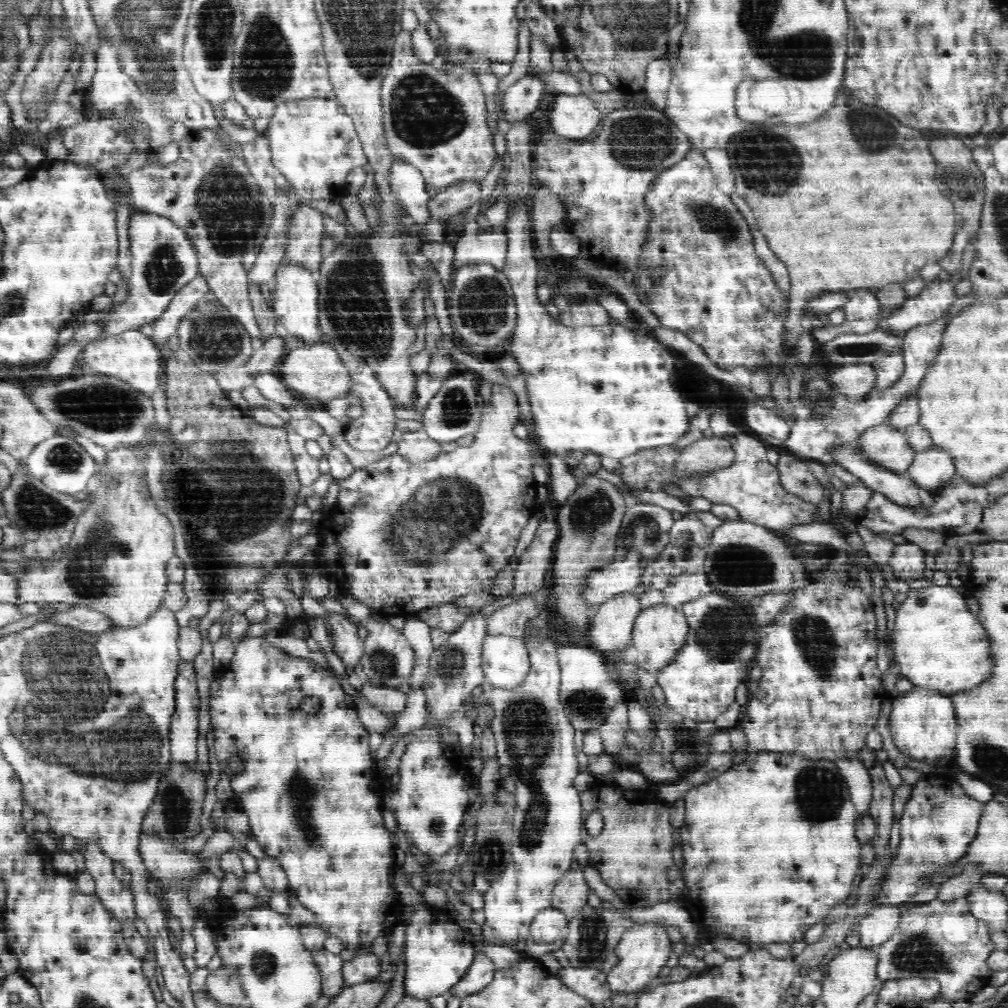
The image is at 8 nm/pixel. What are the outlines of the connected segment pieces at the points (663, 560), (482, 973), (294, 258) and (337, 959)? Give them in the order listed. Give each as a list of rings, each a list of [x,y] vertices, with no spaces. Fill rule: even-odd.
[[[693,511],[676,520],[669,533],[669,544],[657,560],[647,562],[641,574],[641,590],[655,589],[662,591],[667,588],[675,578],[684,573],[693,573],[705,564],[711,538],[716,528],[724,524],[724,519],[713,513]]]
[[[484,952],[476,953],[466,974],[450,989],[450,995],[462,1000],[468,995],[479,992],[492,982],[495,970],[494,963]]]
[[[304,204],[297,206],[290,217],[284,259],[316,273],[323,259],[320,244],[324,232],[324,218],[318,209]]]
[[[312,950],[312,958],[321,976],[321,994],[333,998],[344,990],[342,967],[343,962],[339,954],[322,950]]]

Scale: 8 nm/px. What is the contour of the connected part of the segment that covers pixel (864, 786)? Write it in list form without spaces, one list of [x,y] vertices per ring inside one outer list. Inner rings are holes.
[[[857,758],[834,760],[849,786],[850,799],[860,815],[869,811],[873,798],[873,786],[867,768]]]

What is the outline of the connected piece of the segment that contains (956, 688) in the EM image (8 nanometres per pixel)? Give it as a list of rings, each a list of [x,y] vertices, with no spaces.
[[[930,586],[912,590],[908,598],[896,605],[895,626],[893,630],[894,660],[900,667],[900,676],[906,677],[916,687],[924,687],[951,695],[954,692],[968,691],[982,684],[990,676],[994,660],[991,660],[991,646],[986,631],[978,622],[968,605],[952,586]]]

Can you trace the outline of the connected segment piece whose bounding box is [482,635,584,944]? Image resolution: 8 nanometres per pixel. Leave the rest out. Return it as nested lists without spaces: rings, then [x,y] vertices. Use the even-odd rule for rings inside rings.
[[[524,636],[522,639],[525,641],[525,647],[529,651],[530,656],[530,672],[526,675],[525,682],[519,684],[516,688],[502,689],[496,687],[485,688],[486,696],[490,697],[492,706],[494,708],[494,716],[489,719],[489,728],[493,732],[496,741],[496,757],[501,766],[510,768],[510,775],[514,779],[516,785],[515,799],[517,803],[517,811],[514,814],[514,834],[512,834],[512,862],[514,866],[508,864],[503,872],[497,873],[490,884],[490,888],[484,892],[484,906],[482,908],[484,914],[484,923],[490,926],[495,934],[501,938],[506,944],[516,943],[518,940],[528,940],[530,935],[529,927],[533,917],[544,908],[551,906],[551,896],[553,888],[558,882],[563,873],[568,872],[572,862],[572,852],[578,844],[582,844],[580,840],[580,832],[584,827],[584,820],[582,820],[583,807],[580,793],[574,787],[574,778],[578,776],[580,770],[578,769],[578,759],[576,759],[576,748],[574,747],[574,736],[576,736],[576,729],[570,724],[570,719],[564,712],[564,707],[560,702],[560,666],[559,659],[557,658],[557,648],[554,641],[550,638],[540,639],[535,636]]]

